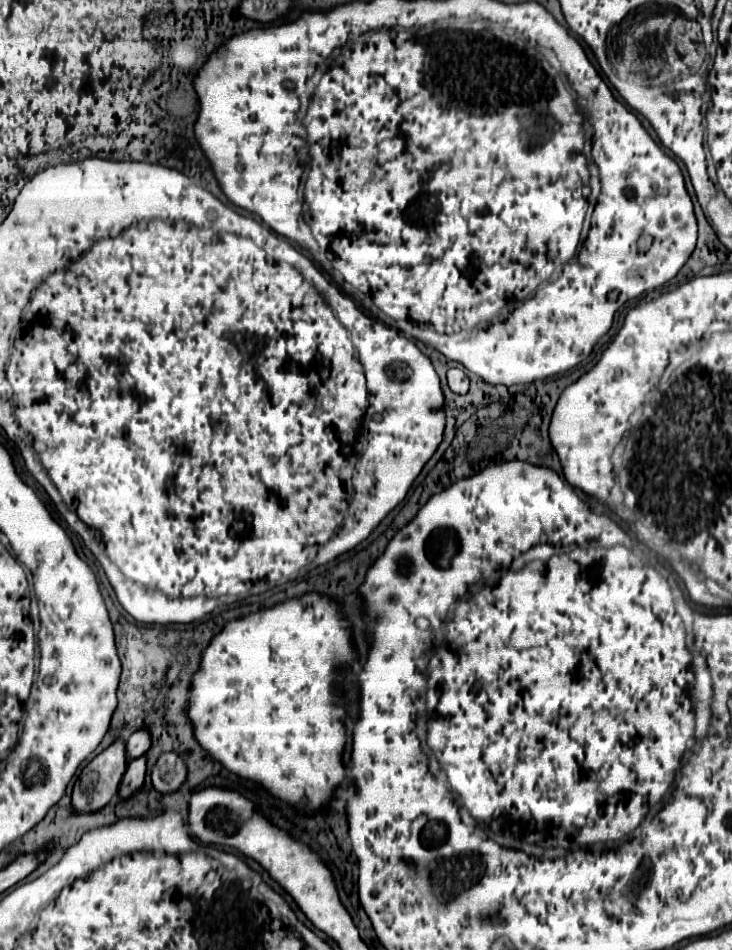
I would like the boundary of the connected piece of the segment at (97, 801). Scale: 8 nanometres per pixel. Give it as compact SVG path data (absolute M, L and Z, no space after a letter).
M118 740L102 754L98 754L92 762L88 762L88 766L80 772L72 792L72 804L76 804L76 814L102 810L116 794L124 772L124 740Z

